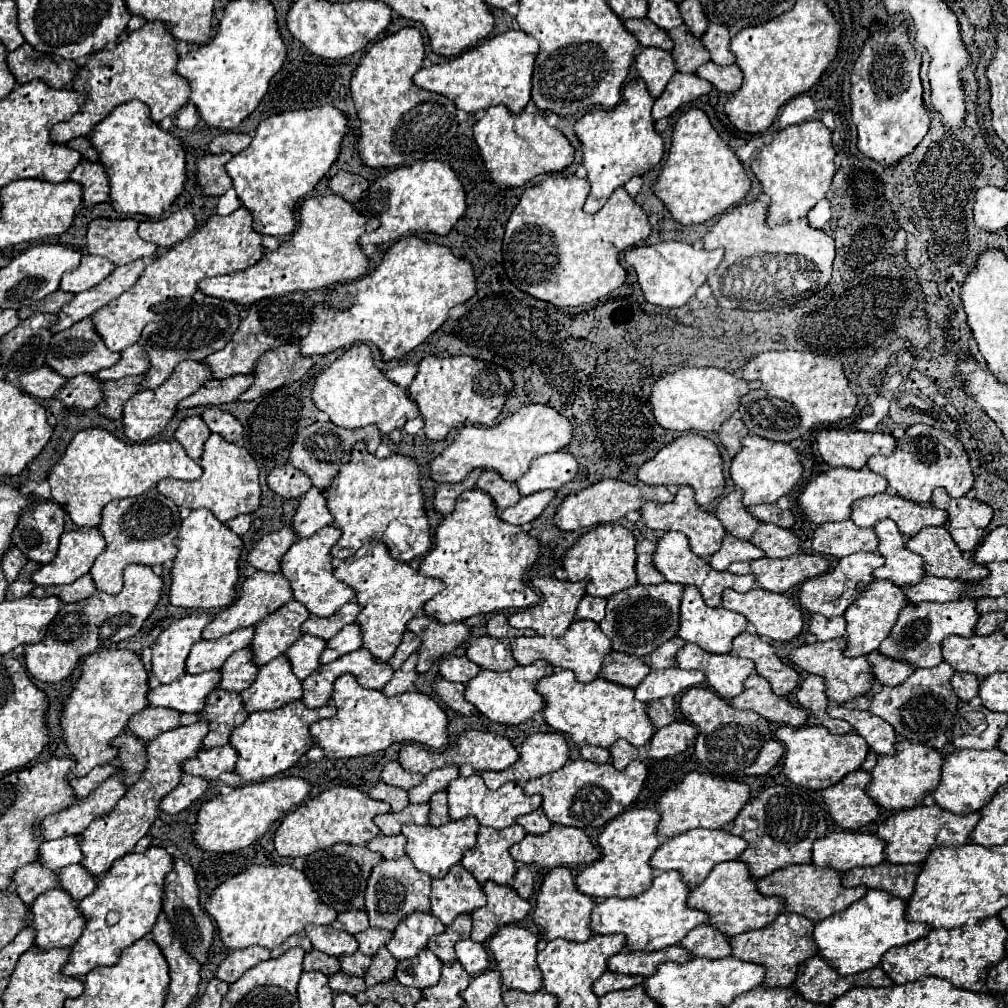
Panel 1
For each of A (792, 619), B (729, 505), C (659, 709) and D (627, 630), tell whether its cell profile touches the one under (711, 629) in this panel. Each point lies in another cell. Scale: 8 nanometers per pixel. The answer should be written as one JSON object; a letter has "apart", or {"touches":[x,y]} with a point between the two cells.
{"A":{"touches":[735,612]},"B":"apart","C":"apart","D":{"touches":[679,610]}}

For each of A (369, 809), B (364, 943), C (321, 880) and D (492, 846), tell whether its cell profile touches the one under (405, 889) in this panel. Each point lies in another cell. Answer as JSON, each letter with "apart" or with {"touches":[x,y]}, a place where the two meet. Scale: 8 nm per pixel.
{"A":"apart","B":{"touches":[381,928]},"C":{"touches":[367,883]},"D":"apart"}

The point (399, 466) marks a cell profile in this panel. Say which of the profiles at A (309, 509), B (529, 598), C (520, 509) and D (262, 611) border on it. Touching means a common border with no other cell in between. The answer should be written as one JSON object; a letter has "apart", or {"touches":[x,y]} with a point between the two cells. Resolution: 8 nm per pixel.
{"A":{"touches":[329,509]},"B":{"touches":[431,547]},"C":"apart","D":"apart"}

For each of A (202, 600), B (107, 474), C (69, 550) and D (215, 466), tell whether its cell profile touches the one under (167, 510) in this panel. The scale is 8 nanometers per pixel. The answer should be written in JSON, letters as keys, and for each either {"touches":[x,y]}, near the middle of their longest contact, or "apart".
{"A":{"touches":[175,540]},"B":{"touches":[119,499]},"C":{"touches":[100,552]},"D":{"touches":[167,497]}}

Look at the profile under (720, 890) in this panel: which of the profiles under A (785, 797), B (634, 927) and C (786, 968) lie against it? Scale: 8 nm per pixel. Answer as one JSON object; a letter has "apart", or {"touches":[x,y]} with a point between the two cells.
{"A":{"touches":[748,868]},"B":{"touches":[697,907]},"C":{"touches":[759,928]}}

